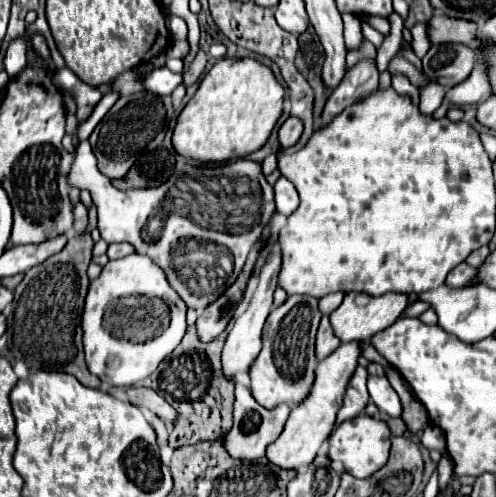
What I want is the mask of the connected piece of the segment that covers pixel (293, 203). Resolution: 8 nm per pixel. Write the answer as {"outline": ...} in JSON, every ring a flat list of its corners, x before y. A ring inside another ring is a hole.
{"outline":[[281,176,273,188,275,188,277,210,285,216,291,216,291,210,295,210,299,206,299,196,297,196,295,186]]}

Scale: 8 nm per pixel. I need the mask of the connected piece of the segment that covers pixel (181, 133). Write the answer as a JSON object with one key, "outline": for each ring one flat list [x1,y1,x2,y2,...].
{"outline":[[223,58,211,68,211,72,205,74,199,90,179,114,173,132,173,146,181,156,199,162,229,162,235,158,245,158,259,150,271,136,283,112,283,94,283,86,277,82,271,68,263,66,261,62,253,58]]}

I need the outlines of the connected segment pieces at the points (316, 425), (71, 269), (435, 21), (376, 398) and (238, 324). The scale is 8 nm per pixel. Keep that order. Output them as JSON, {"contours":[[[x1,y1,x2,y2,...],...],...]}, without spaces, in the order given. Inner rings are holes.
{"contours":[[[347,342,341,344,339,350,331,352,327,358,323,358,315,370,317,378,315,378,315,386,311,388,311,394,307,396,307,402,295,406,289,414,289,420,285,424,285,430,281,432,281,436,271,442,267,446,267,460,283,470,299,470,309,466,317,452,321,450,323,442,327,440,327,434,331,434,331,430,335,428,335,416,337,410,343,402,343,392,347,388,347,382,351,378,351,374,357,368,357,358,361,356,359,344,357,342]],[[89,208,89,224,83,234,69,236,65,248,43,264,25,272,23,280,13,292,13,302,7,306,7,336,15,360,23,360,29,370,51,370,67,372,75,376,83,386,99,388,101,380,95,378,85,364,81,314,89,288,87,266,91,262,91,230,97,228,97,210]],[[435,14,429,22,429,38,433,44,439,42,463,42,469,44,477,38,477,24,463,18,449,18,445,14]],[[369,376,367,380,369,386,369,396,377,404,379,410,387,412,389,416,401,416,401,400,393,386,389,384,387,376]],[[275,252,271,256,271,260,263,266,261,276,259,276,259,286,247,306,247,312,243,312,241,316,235,318,235,326,227,336,227,342,225,342,225,348,221,354,221,364,223,364,225,378,231,382,235,382,235,376,239,372,249,372,249,368,253,366,253,362,261,350,261,330,263,330,263,324,265,324,265,320,271,312,271,306,273,306,273,292,277,288,277,274,279,274,279,258,281,258,281,254]]]}

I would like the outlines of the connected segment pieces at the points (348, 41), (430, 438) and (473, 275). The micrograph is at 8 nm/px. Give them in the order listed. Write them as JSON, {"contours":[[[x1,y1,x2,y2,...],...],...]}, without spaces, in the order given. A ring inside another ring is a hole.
{"contours":[[[343,14,343,22,345,22,345,46,347,46,347,50,359,50,359,46,363,42,359,18,355,18,353,14]],[[429,424,429,426,423,430,421,442,423,442,423,446,427,446,429,450,445,452,445,434,443,434,443,430,441,430,439,426,435,426,435,424]],[[459,264,455,266,455,270,451,270,451,274,447,276,447,284,449,286,459,286,459,288,467,288,467,286,475,286,477,282,477,268,471,268,469,264]]]}

